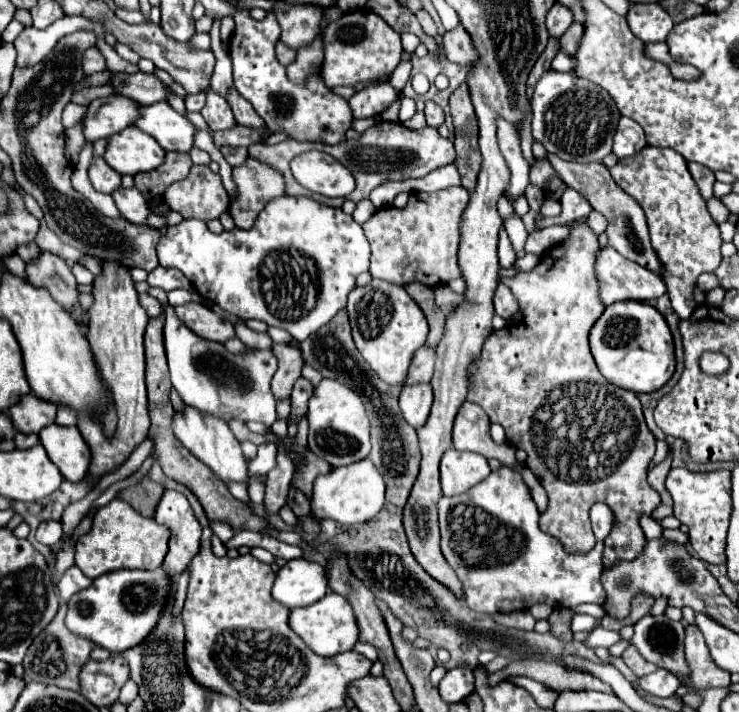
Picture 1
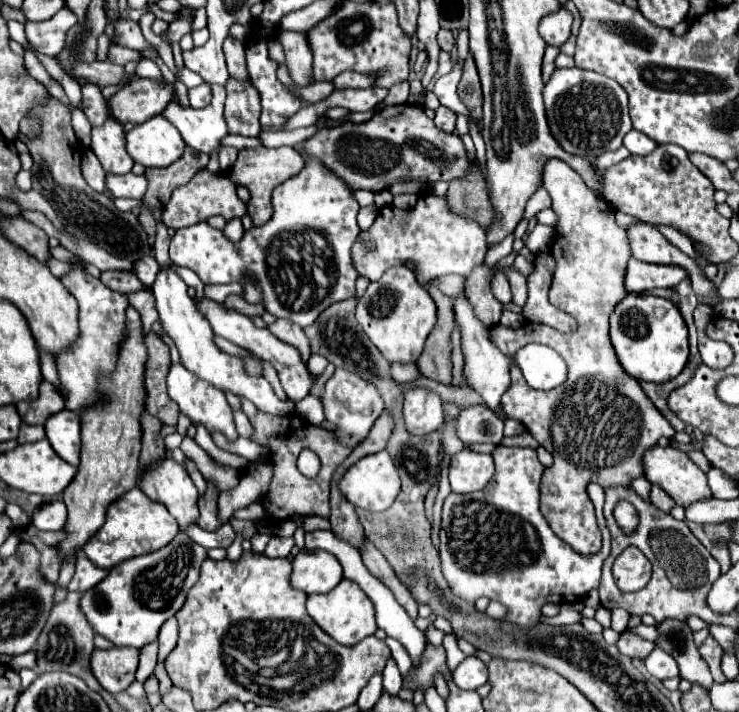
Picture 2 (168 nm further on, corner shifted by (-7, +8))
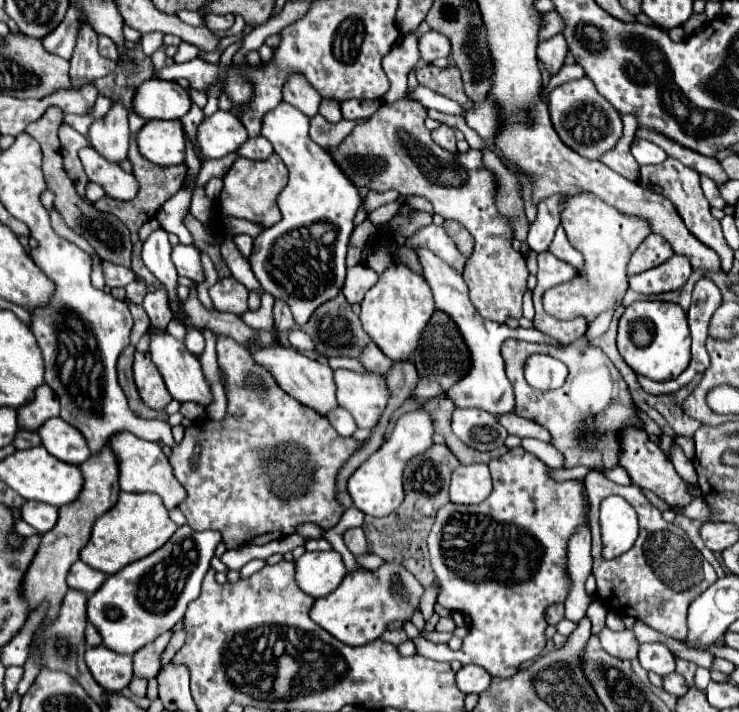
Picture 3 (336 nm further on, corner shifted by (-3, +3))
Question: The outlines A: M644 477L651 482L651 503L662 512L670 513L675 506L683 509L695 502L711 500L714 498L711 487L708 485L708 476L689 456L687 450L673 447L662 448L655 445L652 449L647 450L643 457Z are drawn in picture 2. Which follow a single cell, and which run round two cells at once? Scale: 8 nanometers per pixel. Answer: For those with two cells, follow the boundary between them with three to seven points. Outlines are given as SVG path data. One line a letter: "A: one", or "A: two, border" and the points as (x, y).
A: two, border (652, 485), (656, 483), (676, 505)

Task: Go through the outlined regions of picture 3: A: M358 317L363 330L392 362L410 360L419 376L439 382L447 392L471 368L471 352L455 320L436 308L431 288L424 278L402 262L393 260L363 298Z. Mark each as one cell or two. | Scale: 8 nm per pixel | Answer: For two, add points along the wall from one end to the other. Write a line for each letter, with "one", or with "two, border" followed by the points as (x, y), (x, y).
A: two, border (435, 307), (419, 335), (418, 343), (410, 355), (410, 359)

